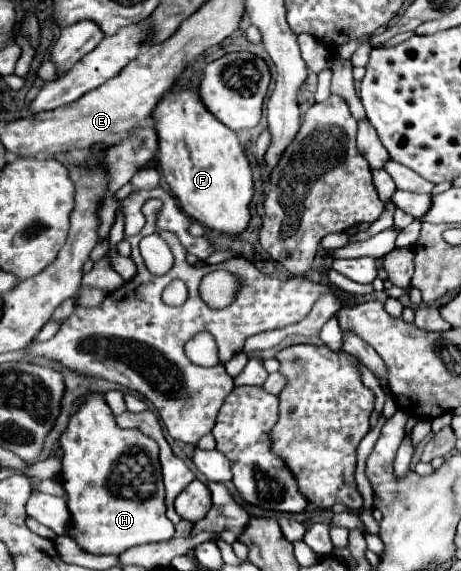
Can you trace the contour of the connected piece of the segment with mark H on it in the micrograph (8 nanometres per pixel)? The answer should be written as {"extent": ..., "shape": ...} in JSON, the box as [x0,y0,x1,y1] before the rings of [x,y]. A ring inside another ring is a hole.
{"extent":[60,394,174,554],"shape":[[[88,394],[86,404],[82,404],[78,414],[70,418],[66,432],[60,436],[60,446],[64,448],[62,484],[70,510],[68,536],[74,538],[74,542],[82,550],[92,554],[122,554],[132,546],[162,542],[174,536],[174,524],[166,518],[164,484],[156,442],[140,434],[140,430],[118,428],[114,422],[114,414],[112,410],[108,410],[102,394]]]}

